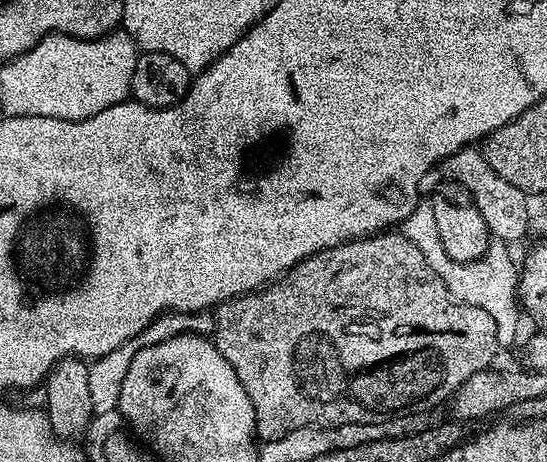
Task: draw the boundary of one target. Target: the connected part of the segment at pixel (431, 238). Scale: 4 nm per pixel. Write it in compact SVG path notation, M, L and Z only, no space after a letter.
M417 203L415 210L407 216L402 225L402 231L418 250L422 250L422 258L430 262L430 270L442 278L446 290L456 300L463 304L478 306L478 310L486 310L490 318L496 323L496 343L512 344L516 340L516 331L520 328L522 321L522 309L518 303L518 264L512 261L508 253L509 245L504 242L489 243L488 249L484 251L479 260L471 260L468 264L450 258L442 246L442 238L438 238L438 226L434 222L434 210L431 203Z

